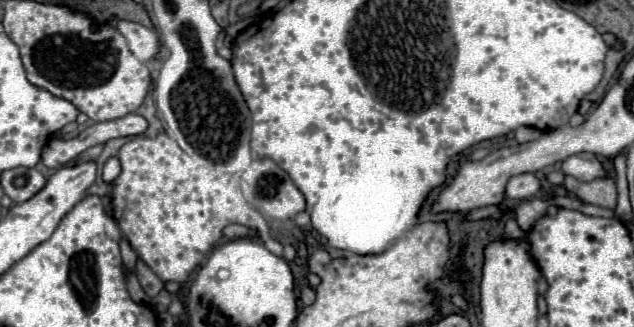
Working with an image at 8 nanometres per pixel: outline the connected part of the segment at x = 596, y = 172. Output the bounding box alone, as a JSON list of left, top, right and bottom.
[562,152,604,182]

